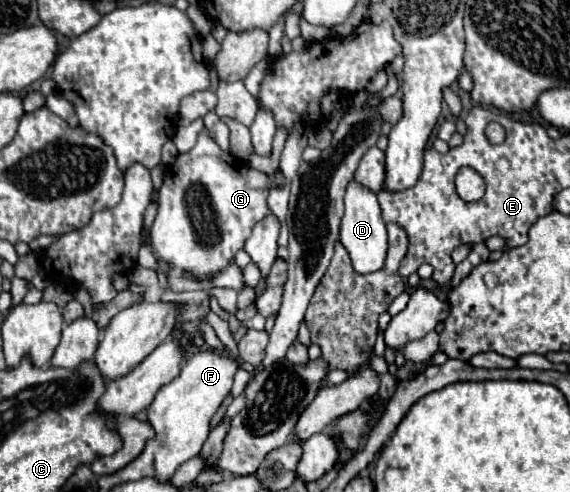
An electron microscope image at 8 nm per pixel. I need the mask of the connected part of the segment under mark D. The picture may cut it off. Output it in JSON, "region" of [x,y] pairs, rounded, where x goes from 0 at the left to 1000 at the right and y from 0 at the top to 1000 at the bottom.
{"region":[[[618,368],[607,384],[604,417],[607,417],[607,433],[600,441],[596,490],[618,526],[621,551],[632,559],[667,551],[674,543],[674,526],[677,526],[677,510],[681,510],[681,478],[677,478],[677,453],[667,433],[663,400],[656,392],[649,392],[649,384],[635,384],[635,376]]]}

